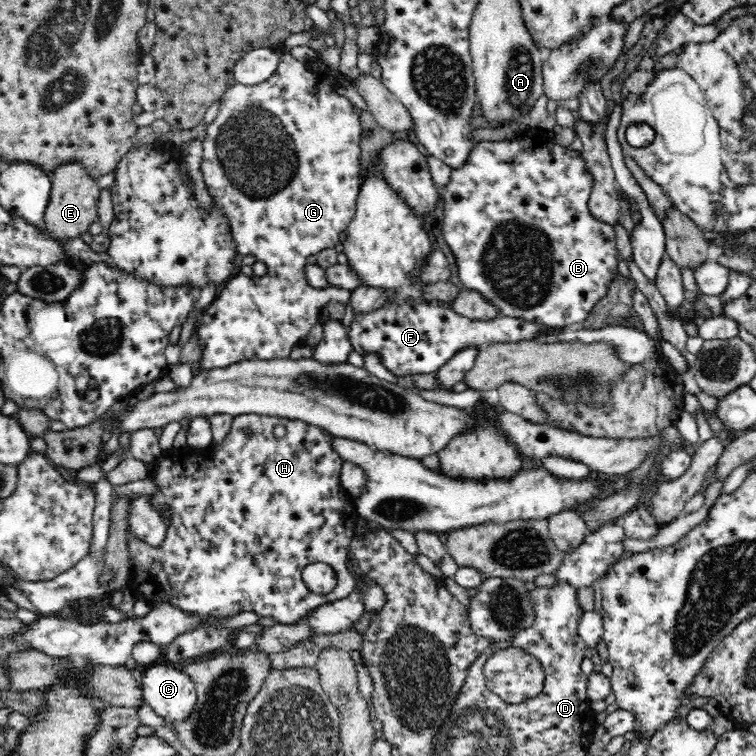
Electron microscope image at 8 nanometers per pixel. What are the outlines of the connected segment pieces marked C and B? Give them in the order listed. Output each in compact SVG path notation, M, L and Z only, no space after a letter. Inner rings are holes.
M152 664L142 668L143 690L146 704L166 722L186 720L198 699L198 687L175 664Z
M528 127L520 139L508 141L480 141L472 147L468 160L462 168L451 171L450 182L442 189L444 200L444 219L442 233L446 244L452 250L460 282L464 288L480 291L483 298L490 300L498 309L500 316L524 318L534 323L554 327L572 326L582 323L592 312L592 308L607 296L608 286L618 278L618 248L616 247L616 232L608 225L592 216L588 201L594 181L588 172L581 152L575 152L570 147L556 143L548 131Z

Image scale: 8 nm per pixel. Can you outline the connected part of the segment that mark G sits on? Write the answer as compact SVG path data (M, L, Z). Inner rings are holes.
M281 50L280 64L265 82L255 86L245 86L244 84L234 84L228 88L221 99L219 113L212 123L207 124L206 135L202 141L204 145L202 154L202 176L209 194L216 205L226 213L228 221L230 221L230 229L232 229L232 243L236 247L236 252L242 253L247 258L256 256L256 261L263 262L268 272L264 276L252 277L245 276L243 273L230 278L218 288L218 294L215 300L199 315L199 321L196 326L197 342L201 346L201 359L195 365L196 370L212 370L212 368L226 368L234 362L240 360L272 360L272 358L288 358L294 346L304 346L306 338L312 327L318 323L318 314L320 309L328 306L330 302L338 302L348 304L352 297L352 290L340 287L330 288L314 288L307 284L304 268L306 268L306 258L311 254L319 253L321 250L331 248L340 240L340 234L347 229L349 222L353 219L356 210L357 196L361 187L360 171L361 171L361 149L362 142L362 125L360 120L360 110L356 108L346 96L340 96L337 90L344 82L340 77L338 70L330 71L330 82L321 80L318 75L314 74L317 68L302 64L286 50Z

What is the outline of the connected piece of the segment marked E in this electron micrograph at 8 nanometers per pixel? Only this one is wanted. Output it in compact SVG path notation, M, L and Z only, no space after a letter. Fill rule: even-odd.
M76 161L61 165L51 174L51 193L44 215L44 227L57 240L72 240L88 232L90 224L97 219L100 189L97 182Z

